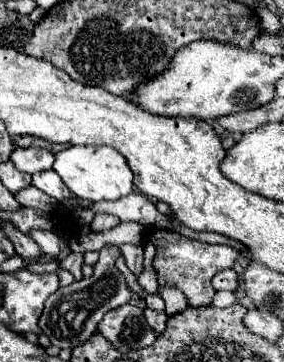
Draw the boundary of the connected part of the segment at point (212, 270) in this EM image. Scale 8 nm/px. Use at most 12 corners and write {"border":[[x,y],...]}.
{"border":[[151,229],[159,285],[189,305],[213,301],[213,275],[239,251]]}

